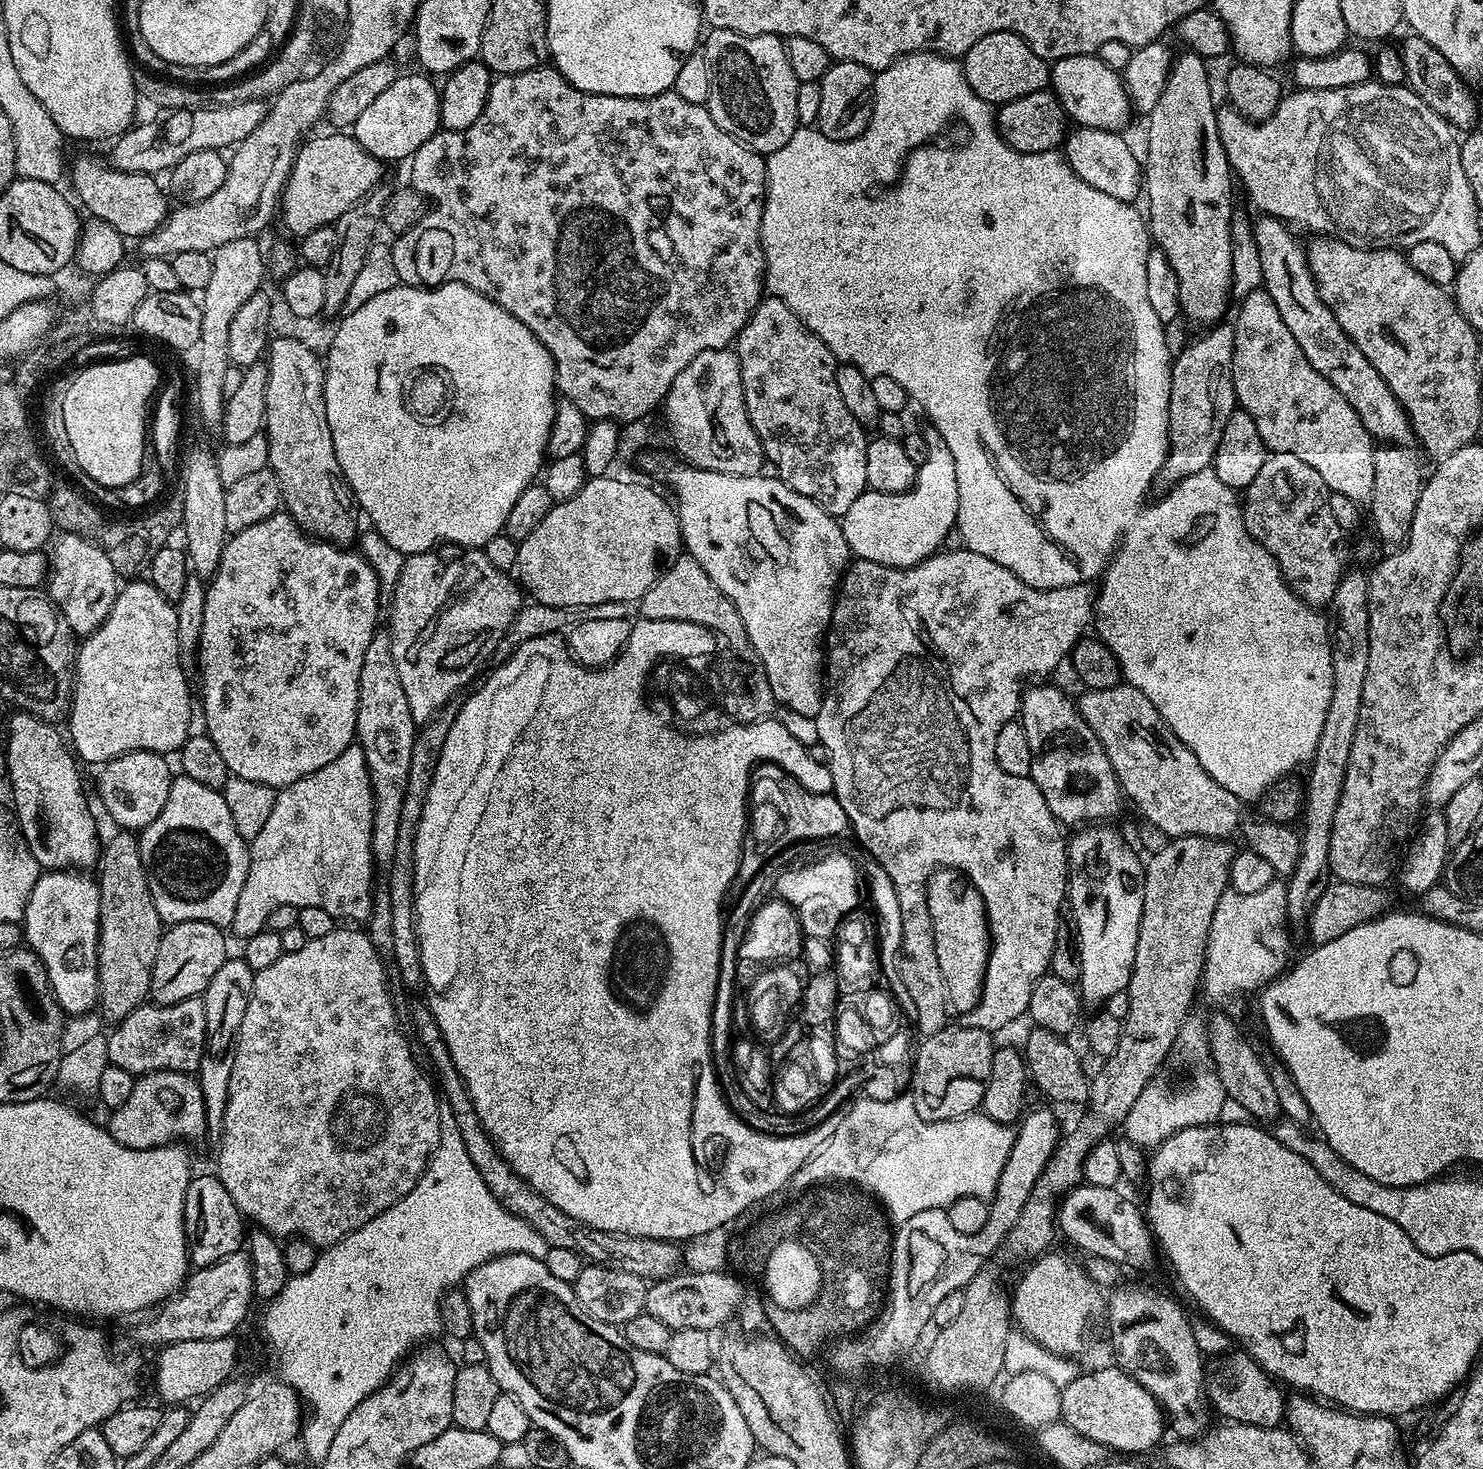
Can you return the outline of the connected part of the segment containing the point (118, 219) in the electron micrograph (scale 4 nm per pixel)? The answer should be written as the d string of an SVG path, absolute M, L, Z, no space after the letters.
M80 156L77 158L76 161L73 162L71 161L70 164L70 180L72 176L72 188L74 191L76 191L76 196L75 199L79 201L78 199L81 200L82 203L84 203L84 208L86 211L88 211L87 215L89 217L95 218L97 220L105 220L106 222L110 222L110 226L114 226L114 230L118 230L119 232L122 233L125 238L132 238L132 236L136 236L135 238L143 238L146 236L151 236L153 232L156 231L157 228L159 228L161 222L165 220L168 216L168 213L170 211L170 203L168 204L169 197L166 195L164 197L164 192L162 189L160 189L160 184L155 175L149 174L147 172L123 172L122 170L118 170L117 168L109 166L107 163L104 164L100 160L95 160L94 157L92 156Z

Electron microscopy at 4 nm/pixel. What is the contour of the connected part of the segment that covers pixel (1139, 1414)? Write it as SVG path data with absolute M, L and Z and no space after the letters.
M1111 1367L1100 1368L1097 1372L1081 1371L1070 1383L1061 1387L1060 1415L1063 1423L1078 1430L1078 1434L1086 1434L1086 1438L1098 1442L1113 1453L1148 1452L1163 1438L1164 1432L1166 1436L1165 1414L1160 1409L1159 1402L1150 1394L1150 1390L1146 1390L1137 1380L1130 1378L1120 1367Z

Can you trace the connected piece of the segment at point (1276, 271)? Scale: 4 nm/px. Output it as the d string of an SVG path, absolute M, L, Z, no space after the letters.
M1264 216L1254 224L1258 254L1262 254L1263 291L1270 294L1274 306L1278 306L1278 314L1282 314L1282 322L1294 334L1294 342L1302 346L1302 354L1306 354L1306 362L1322 374L1354 406L1358 418L1362 418L1362 426L1371 434L1373 441L1386 444L1408 446L1413 443L1412 424L1408 421L1408 413L1394 398L1390 386L1374 370L1372 363L1354 346L1354 342L1338 326L1338 318L1322 302L1320 291L1316 289L1316 280L1308 268L1308 253L1305 245L1295 236L1293 229L1285 221L1275 216Z

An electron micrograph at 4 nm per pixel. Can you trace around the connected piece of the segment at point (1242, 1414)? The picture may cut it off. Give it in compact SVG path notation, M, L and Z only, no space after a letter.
M1232 1350L1209 1359L1204 1370L1204 1395L1213 1413L1228 1422L1279 1428L1286 1420L1286 1392L1261 1368L1253 1356L1243 1350Z

